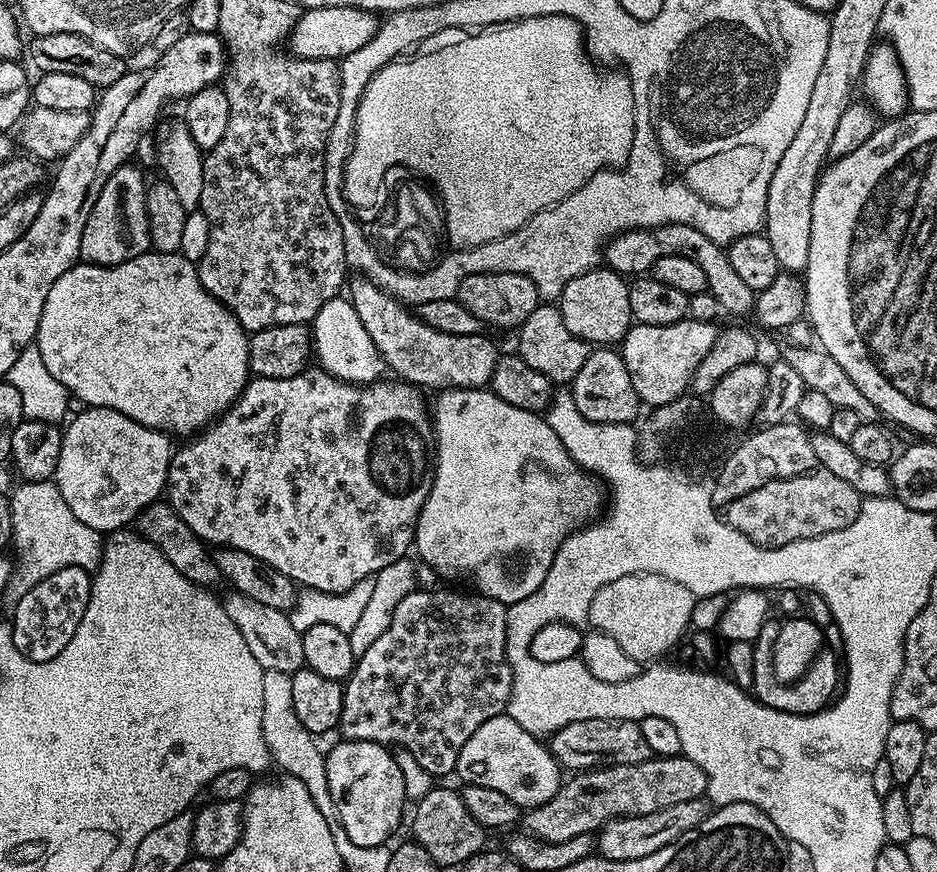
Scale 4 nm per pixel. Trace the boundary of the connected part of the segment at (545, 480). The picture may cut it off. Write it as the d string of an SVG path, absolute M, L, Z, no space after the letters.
M446 388L437 396L440 397L436 400L436 408L434 404L430 412L434 425L432 489L418 514L414 552L417 552L438 575L445 576L448 580L456 580L459 576L465 576L473 584L469 585L477 593L494 598L505 606L514 602L522 602L522 598L536 596L538 586L542 586L554 562L554 554L558 554L564 539L572 532L577 532L580 528L593 523L601 515L606 504L605 489L593 473L585 472L570 458L566 446L562 446L558 434L554 434L554 430L541 413L518 410L518 406L510 406L510 402L502 402L502 398L498 398L493 392L484 388Z

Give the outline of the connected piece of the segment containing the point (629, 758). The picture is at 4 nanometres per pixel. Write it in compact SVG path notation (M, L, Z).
M590 718L582 722L570 722L552 733L550 747L553 758L564 770L593 770L601 766L646 762L653 757L650 746L646 746L646 738L642 738L640 725L635 720Z

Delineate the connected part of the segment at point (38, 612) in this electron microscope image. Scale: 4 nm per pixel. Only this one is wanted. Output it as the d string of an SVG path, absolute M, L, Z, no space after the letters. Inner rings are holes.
M60 569L44 581L38 582L18 601L11 613L10 631L14 646L26 659L46 662L50 658L58 658L58 654L66 650L70 638L74 638L74 630L78 630L78 622L82 622L82 614L86 614L92 582L93 577L86 569Z

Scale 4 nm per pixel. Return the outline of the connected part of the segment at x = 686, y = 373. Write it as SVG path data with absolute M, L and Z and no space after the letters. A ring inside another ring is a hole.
M687 318L670 326L633 323L624 335L618 351L626 362L626 370L630 370L630 382L634 382L634 390L641 405L657 408L685 395L689 391L698 362L702 362L710 346L714 346L717 331L715 323L707 324Z

